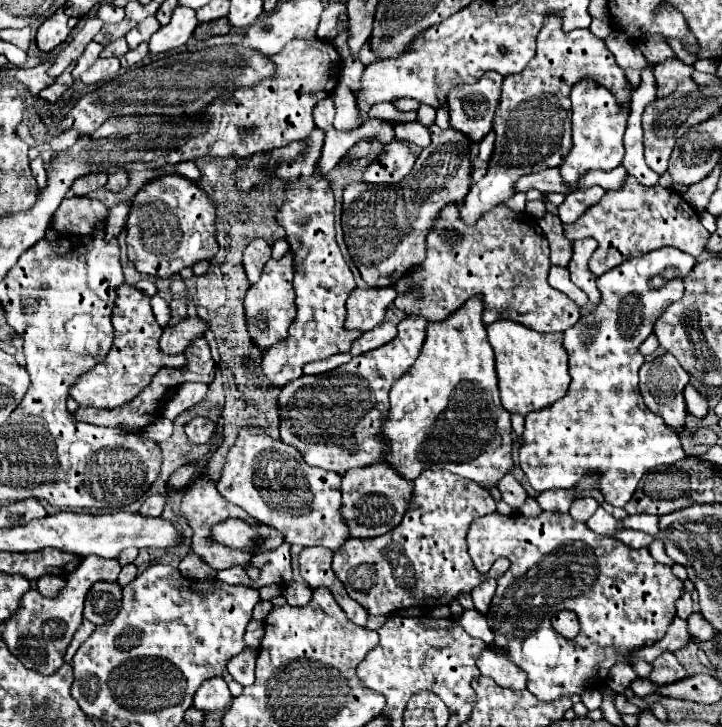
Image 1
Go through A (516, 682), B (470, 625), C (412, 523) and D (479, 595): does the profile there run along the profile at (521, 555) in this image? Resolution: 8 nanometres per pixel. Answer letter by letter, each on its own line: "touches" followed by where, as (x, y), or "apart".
A: touches (519, 667)
B: touches (489, 629)
C: touches (494, 561)
D: touches (492, 597)

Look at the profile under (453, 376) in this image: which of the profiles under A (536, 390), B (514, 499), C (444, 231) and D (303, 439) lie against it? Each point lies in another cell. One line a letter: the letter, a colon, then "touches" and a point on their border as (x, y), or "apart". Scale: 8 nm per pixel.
A: touches (496, 372)
B: touches (502, 478)
C: touches (459, 308)
D: touches (391, 387)

